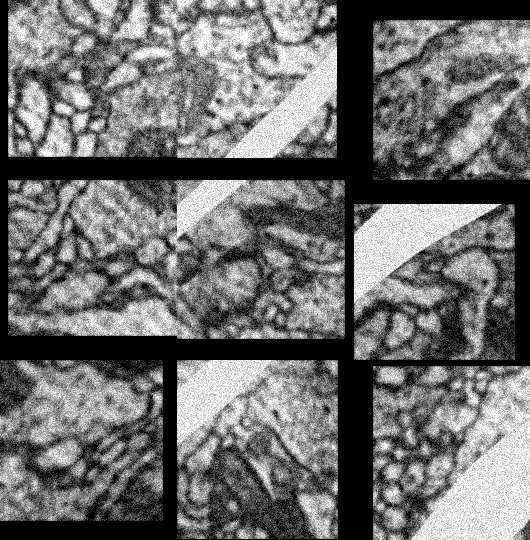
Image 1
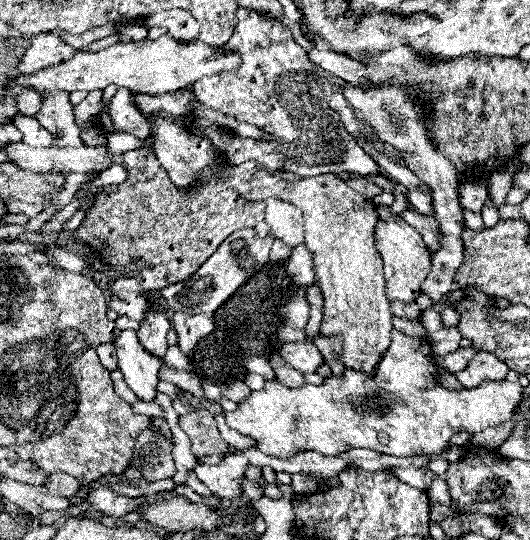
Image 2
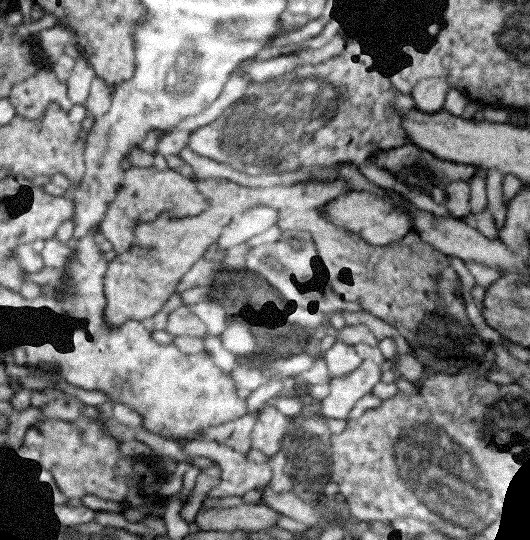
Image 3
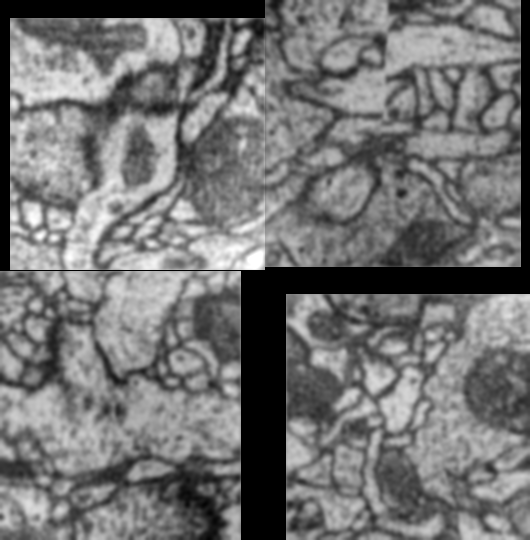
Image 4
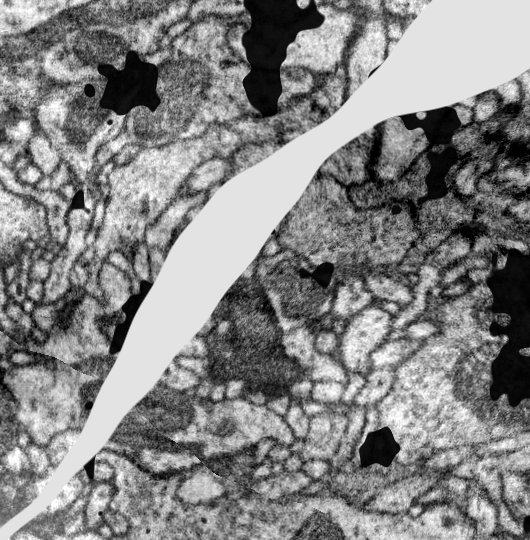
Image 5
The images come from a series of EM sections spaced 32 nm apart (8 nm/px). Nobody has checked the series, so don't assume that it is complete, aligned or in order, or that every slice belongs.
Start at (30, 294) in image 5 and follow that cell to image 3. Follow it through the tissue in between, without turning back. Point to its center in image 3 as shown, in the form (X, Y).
(56, 254)

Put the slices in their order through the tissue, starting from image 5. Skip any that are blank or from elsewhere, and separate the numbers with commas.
5, 1, 2, 4, 3

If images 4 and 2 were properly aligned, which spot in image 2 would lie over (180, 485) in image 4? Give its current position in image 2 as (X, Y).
(328, 480)

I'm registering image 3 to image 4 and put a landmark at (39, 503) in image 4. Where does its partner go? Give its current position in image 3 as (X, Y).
(0, 386)

